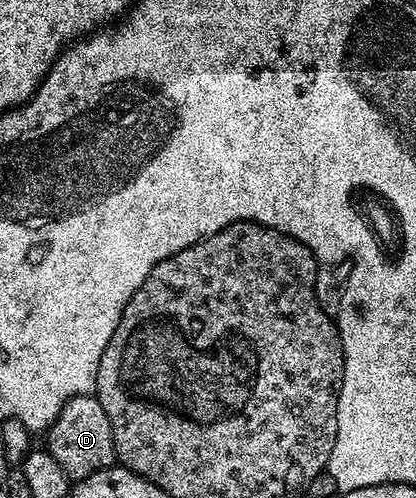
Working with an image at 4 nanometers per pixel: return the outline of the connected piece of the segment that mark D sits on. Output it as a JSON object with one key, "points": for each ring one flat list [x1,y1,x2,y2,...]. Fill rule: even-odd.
{"points":[[97,395,73,396,60,410,53,424,46,429,44,439,45,450,75,481,83,480,105,468,115,467,116,446,112,438,112,422,108,422,108,414,104,414,104,406,100,406]]}

